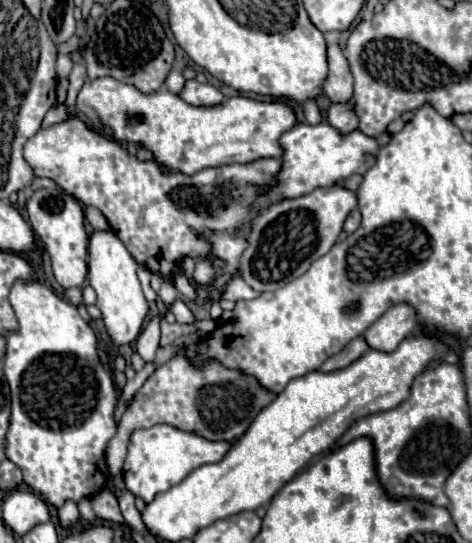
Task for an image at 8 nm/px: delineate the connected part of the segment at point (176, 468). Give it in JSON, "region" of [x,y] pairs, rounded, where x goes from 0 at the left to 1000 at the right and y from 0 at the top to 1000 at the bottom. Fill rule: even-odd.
{"region":[[[326,783],[318,790],[288,790],[275,801],[271,842],[263,849],[267,901],[280,912],[305,919],[309,926],[322,926],[335,908],[347,908],[360,897],[377,893],[411,864],[441,853],[466,853],[475,838],[487,831],[487,823],[492,820],[483,812],[441,812],[424,801],[364,790],[360,783]]]}

